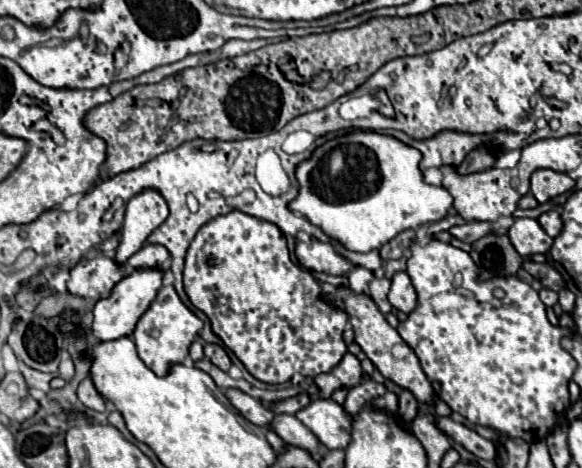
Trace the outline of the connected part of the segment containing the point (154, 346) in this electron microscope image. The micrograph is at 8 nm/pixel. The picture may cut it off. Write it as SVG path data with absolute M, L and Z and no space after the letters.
M162 286L150 308L136 322L132 338L136 342L138 356L142 358L142 362L148 368L152 368L156 374L166 374L172 364L184 362L190 344L196 340L200 330L202 330L202 320L182 304L174 286Z

